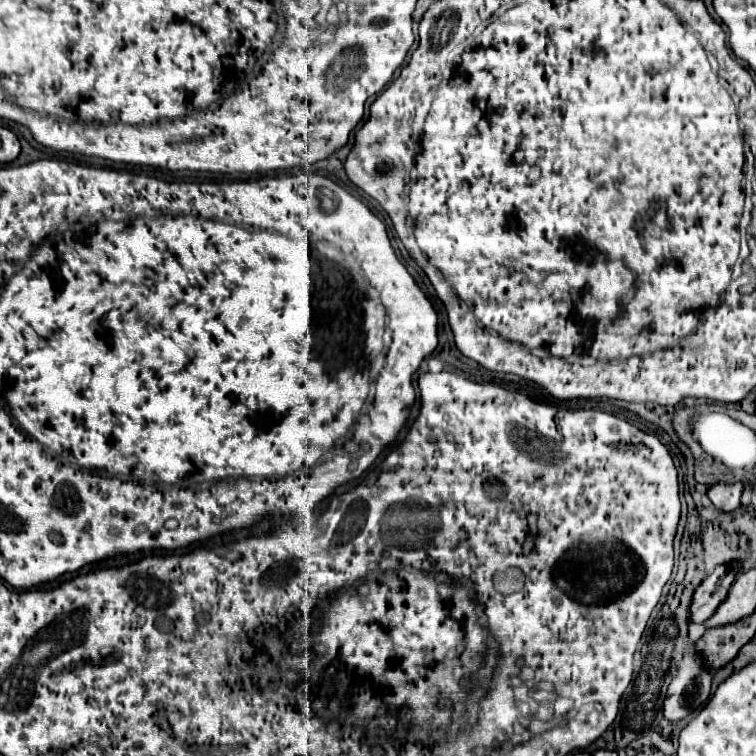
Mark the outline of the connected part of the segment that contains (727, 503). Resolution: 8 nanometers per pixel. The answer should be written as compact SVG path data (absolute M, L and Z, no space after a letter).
M717 478L713 484L709 484L707 496L709 496L709 500L713 502L715 508L719 508L723 512L731 512L731 510L735 510L739 506L741 490L743 490L741 482L729 484L729 482Z

